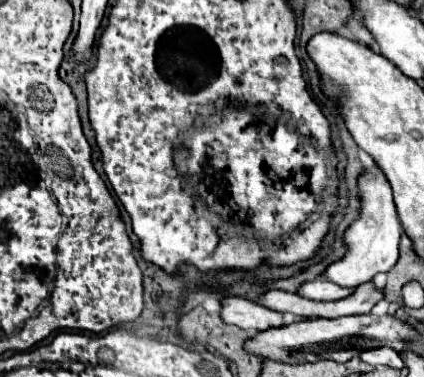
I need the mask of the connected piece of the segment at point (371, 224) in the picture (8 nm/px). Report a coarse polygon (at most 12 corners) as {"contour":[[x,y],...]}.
{"contour":[[377,165],[359,177],[349,253],[323,275],[357,287],[399,259],[403,229]]}

